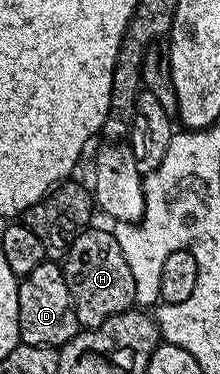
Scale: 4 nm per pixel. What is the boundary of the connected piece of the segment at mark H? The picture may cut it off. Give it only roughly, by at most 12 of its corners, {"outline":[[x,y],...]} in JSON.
{"outline":[[81,229],[62,262],[76,324],[136,305],[108,229]]}

